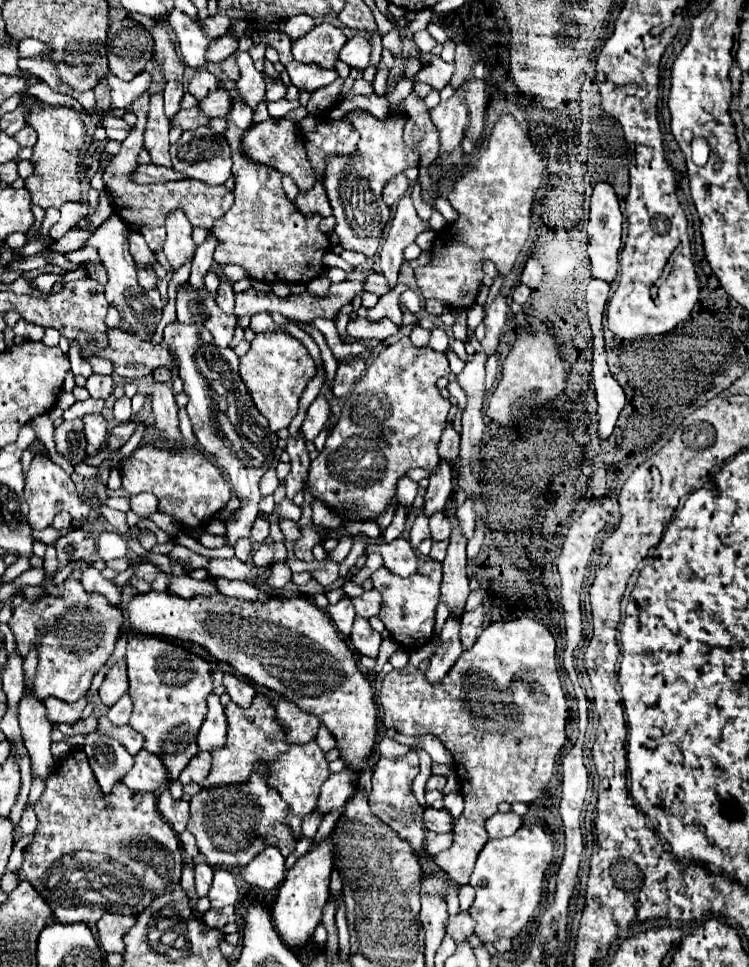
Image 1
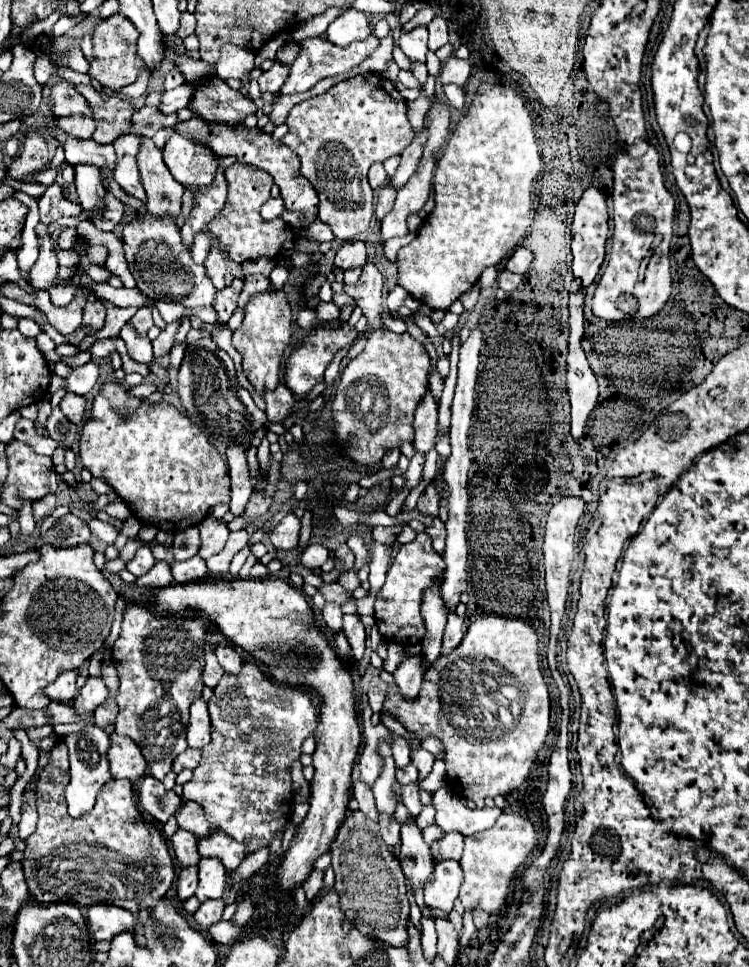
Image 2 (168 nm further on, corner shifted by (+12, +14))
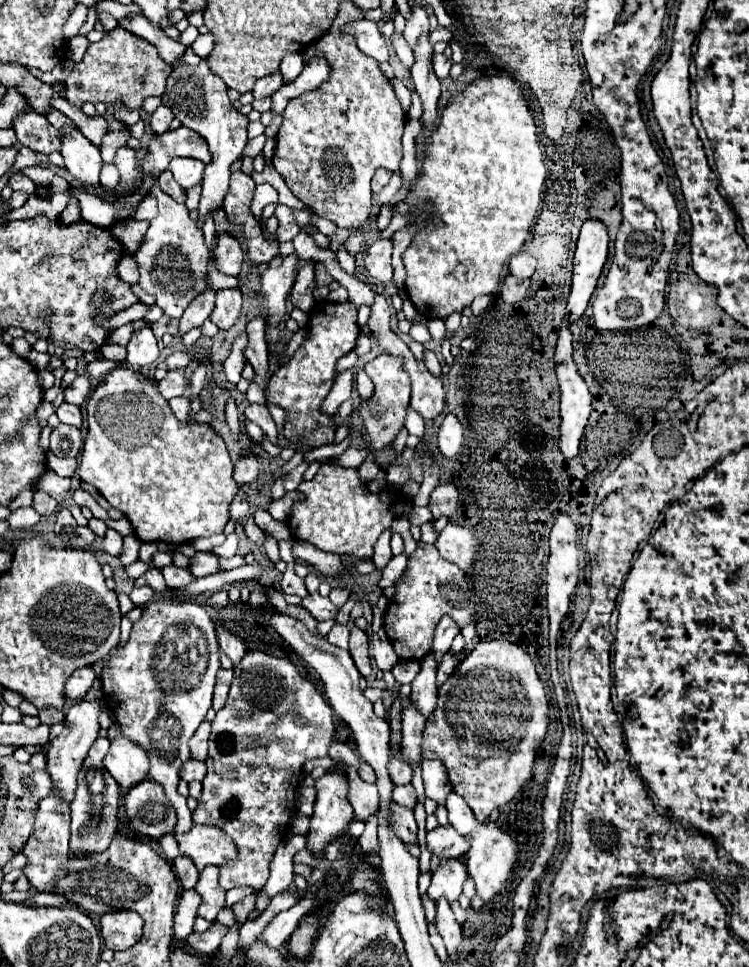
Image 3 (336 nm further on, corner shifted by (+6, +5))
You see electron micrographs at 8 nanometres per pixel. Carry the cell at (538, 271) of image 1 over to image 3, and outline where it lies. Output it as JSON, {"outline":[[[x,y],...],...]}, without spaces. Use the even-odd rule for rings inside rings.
{"outline":[[[519,253],[509,259],[509,271],[517,277],[529,279],[535,273],[535,259],[529,253]]]}

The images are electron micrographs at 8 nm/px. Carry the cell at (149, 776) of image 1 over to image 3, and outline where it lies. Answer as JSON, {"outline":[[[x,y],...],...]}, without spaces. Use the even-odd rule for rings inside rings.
{"outline":[[[123,735],[111,739],[109,753],[103,759],[103,767],[113,775],[123,791],[141,783],[149,771],[149,759],[141,745],[125,739]]]}

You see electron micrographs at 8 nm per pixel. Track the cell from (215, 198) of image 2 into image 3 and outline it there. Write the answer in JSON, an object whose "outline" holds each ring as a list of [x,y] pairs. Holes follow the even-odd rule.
{"outline":[[[201,59],[197,67],[191,65],[173,67],[169,75],[169,87],[165,87],[165,95],[161,95],[161,101],[175,113],[175,117],[181,121],[183,127],[197,131],[209,143],[213,161],[205,167],[203,193],[199,201],[199,219],[197,219],[197,223],[203,225],[207,215],[221,209],[221,203],[229,191],[229,177],[231,177],[229,167],[235,159],[241,159],[243,147],[247,145],[249,119],[245,115],[239,115],[237,109],[233,109],[227,97],[227,85],[209,69],[205,59]]]}

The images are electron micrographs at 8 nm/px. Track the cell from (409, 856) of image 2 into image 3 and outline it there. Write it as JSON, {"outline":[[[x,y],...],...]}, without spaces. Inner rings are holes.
{"outline":[[[393,803],[393,811],[389,811],[389,825],[403,843],[417,843],[417,823],[411,809]]]}

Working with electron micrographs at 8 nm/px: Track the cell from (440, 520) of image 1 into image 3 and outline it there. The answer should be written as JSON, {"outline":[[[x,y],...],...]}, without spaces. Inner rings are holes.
{"outline":[[[441,483],[433,493],[431,493],[431,501],[429,501],[429,509],[433,513],[435,519],[439,519],[441,515],[451,517],[455,513],[455,509],[461,505],[461,497],[459,497],[459,489],[455,483]]]}

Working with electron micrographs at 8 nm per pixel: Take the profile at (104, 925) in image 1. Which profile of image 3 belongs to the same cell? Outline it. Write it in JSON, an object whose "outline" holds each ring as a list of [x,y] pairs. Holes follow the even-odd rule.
{"outline":[[[115,911],[101,917],[101,937],[111,951],[133,947],[143,933],[143,919],[135,911]]]}

